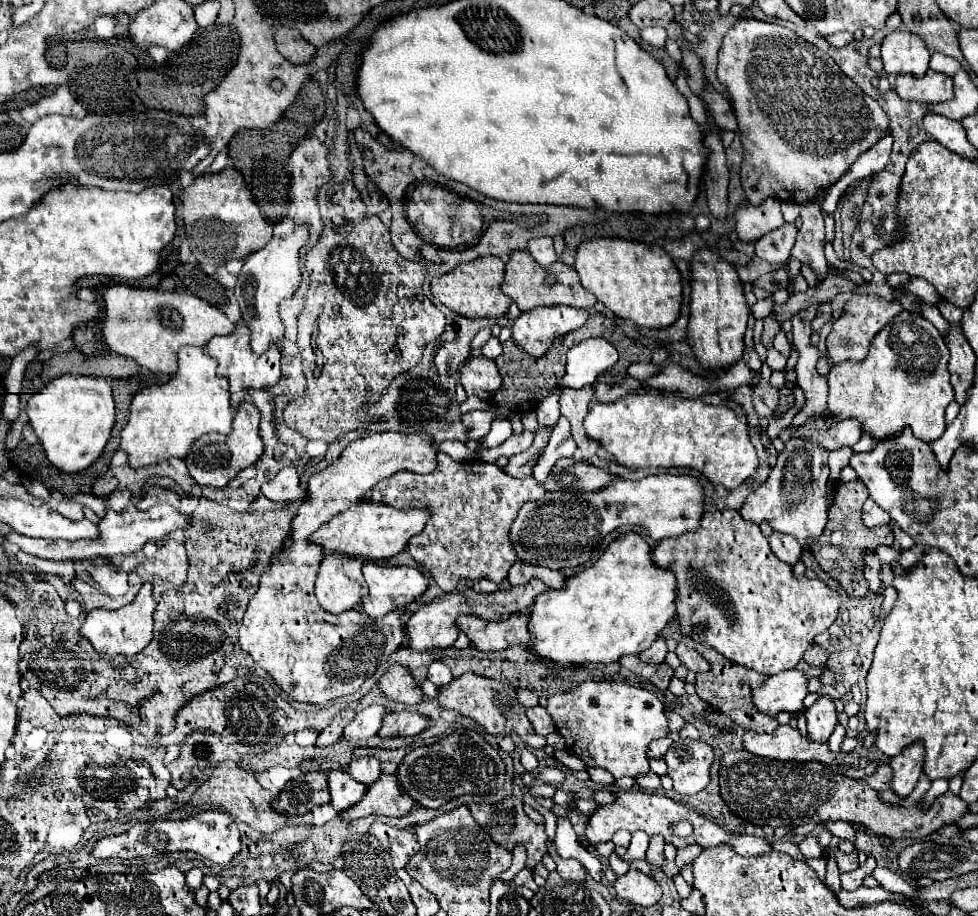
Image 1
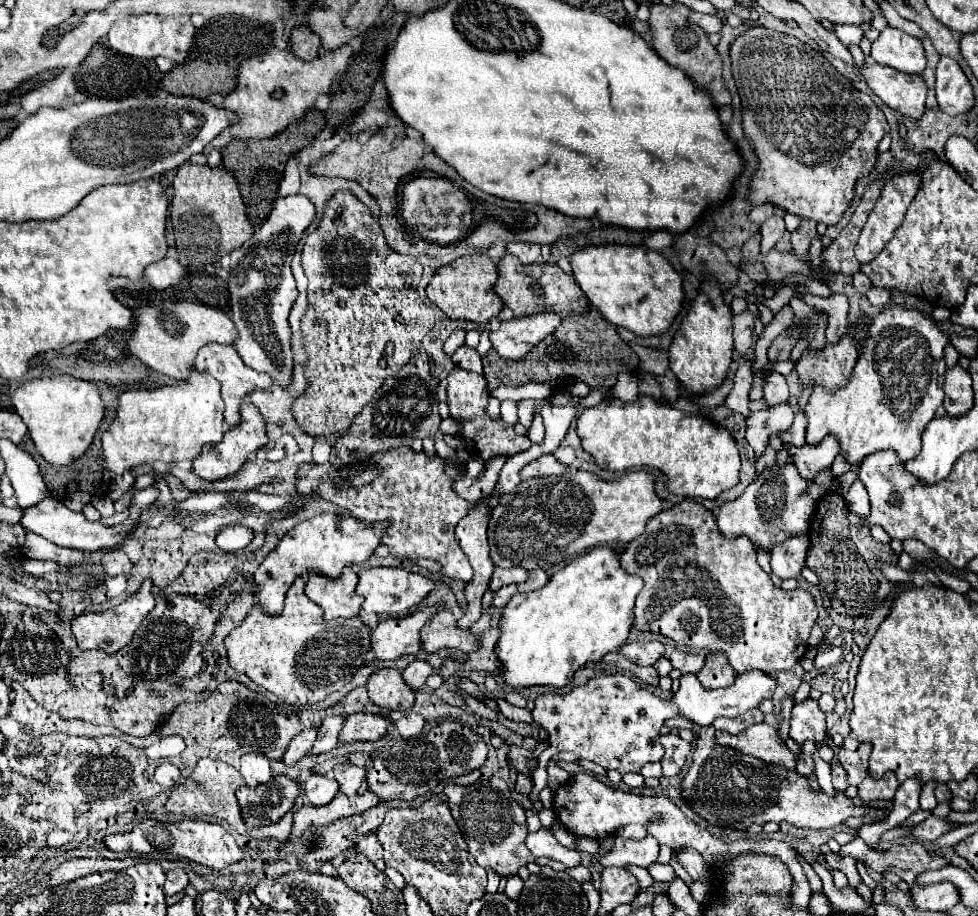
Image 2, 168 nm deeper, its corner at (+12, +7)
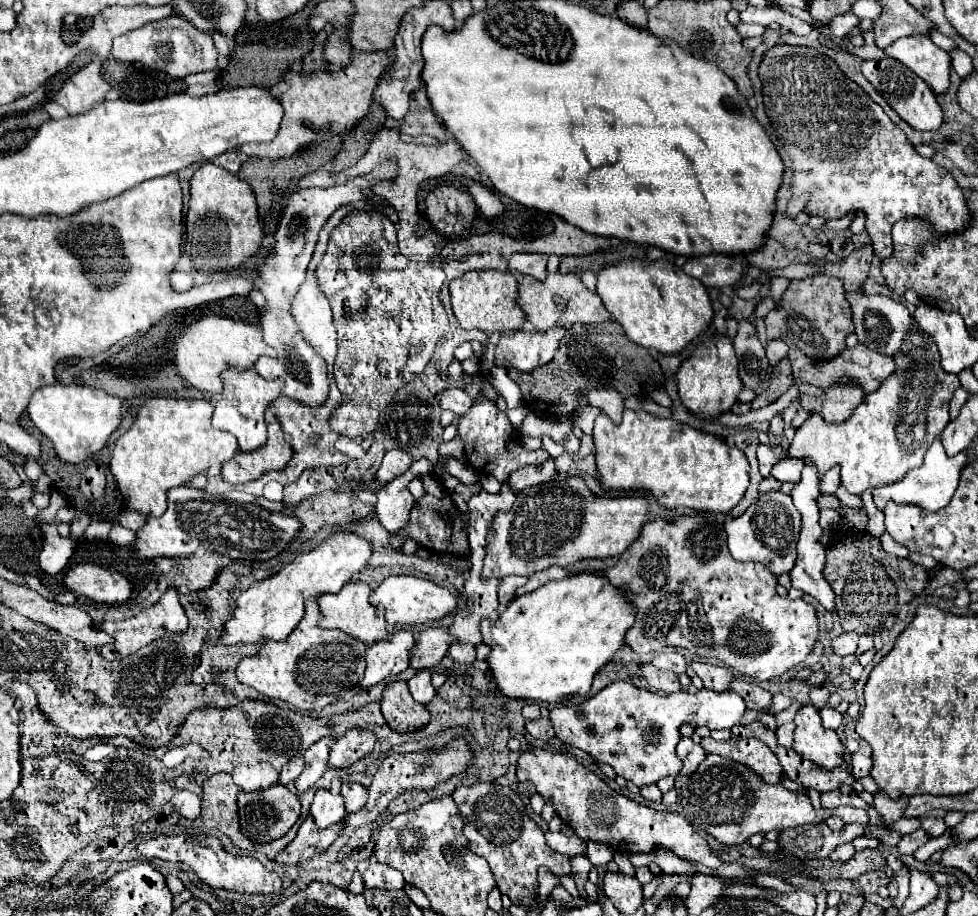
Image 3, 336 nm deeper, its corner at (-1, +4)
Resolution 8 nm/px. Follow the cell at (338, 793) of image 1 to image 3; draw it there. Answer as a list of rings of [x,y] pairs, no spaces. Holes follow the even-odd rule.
[[[318,789],[310,807],[310,815],[314,817],[314,823],[320,829],[326,829],[332,823],[344,819],[346,811],[344,811],[342,795],[334,795],[328,789]]]

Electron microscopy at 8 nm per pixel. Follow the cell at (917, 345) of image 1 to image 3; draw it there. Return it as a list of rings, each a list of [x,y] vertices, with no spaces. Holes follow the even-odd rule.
[[[912,321],[912,331],[924,339],[924,347],[920,351],[916,347],[910,355],[898,351],[894,355],[896,371],[876,391],[868,393],[846,421],[836,423],[826,421],[822,415],[810,415],[790,443],[790,457],[814,463],[818,473],[840,465],[842,485],[854,495],[898,481],[924,463],[924,453],[948,425],[948,405],[956,385],[950,383],[952,373],[942,373],[934,339],[916,321]]]

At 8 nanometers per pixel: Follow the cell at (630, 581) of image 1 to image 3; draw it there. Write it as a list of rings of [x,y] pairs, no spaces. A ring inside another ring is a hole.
[[[582,571],[562,581],[552,581],[540,589],[518,595],[500,613],[498,621],[482,623],[482,639],[492,647],[488,655],[490,673],[498,679],[496,687],[506,697],[532,699],[544,703],[560,703],[562,699],[588,693],[592,679],[600,667],[604,667],[618,649],[624,647],[624,635],[636,619],[636,605],[628,599],[622,587],[614,587],[608,577],[596,571]]]

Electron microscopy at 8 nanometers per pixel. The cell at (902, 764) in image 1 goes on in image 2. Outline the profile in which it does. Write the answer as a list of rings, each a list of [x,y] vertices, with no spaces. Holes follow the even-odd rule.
[[[885,774],[881,780],[873,780],[873,778],[865,778],[859,786],[857,786],[857,796],[869,804],[869,802],[877,802],[877,800],[893,800],[895,792],[897,792],[897,778],[893,774]]]

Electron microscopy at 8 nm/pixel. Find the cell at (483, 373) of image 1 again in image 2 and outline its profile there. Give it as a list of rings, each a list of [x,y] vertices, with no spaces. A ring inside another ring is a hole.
[[[455,368],[449,374],[447,380],[449,380],[449,386],[447,386],[449,400],[447,400],[447,404],[449,404],[451,418],[457,420],[459,426],[461,426],[459,436],[473,442],[473,452],[479,454],[485,464],[489,460],[493,460],[495,456],[509,458],[509,456],[515,456],[519,452],[525,452],[531,446],[531,440],[527,436],[517,436],[513,426],[505,424],[503,420],[491,420],[487,416],[485,408],[487,408],[489,394],[487,394],[487,380],[485,380],[485,376],[475,374],[475,372],[467,372],[467,370],[461,370],[461,368]]]

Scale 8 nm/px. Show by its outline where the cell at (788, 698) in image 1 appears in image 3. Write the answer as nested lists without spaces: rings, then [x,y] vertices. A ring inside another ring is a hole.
[[[618,681],[604,687],[582,705],[554,707],[550,711],[550,721],[560,741],[586,751],[602,763],[608,763],[616,775],[622,775],[642,787],[646,783],[658,783],[658,779],[666,775],[678,775],[682,769],[676,743],[680,741],[680,727],[684,723],[692,727],[706,725],[710,729],[732,729],[740,723],[746,711],[746,701],[736,691],[718,693],[702,687],[698,693],[678,691],[658,695],[640,689],[630,681]]]

